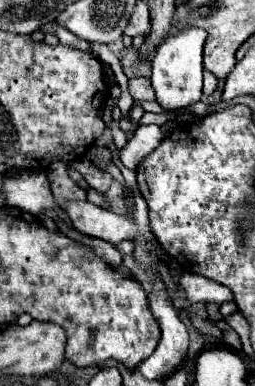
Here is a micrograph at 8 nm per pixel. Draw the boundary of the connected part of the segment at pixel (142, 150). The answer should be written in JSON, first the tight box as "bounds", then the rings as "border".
{"bounds":[119,124,163,170],"border":[[[149,124],[149,126],[139,126],[137,132],[133,134],[133,138],[125,144],[125,148],[119,152],[119,162],[129,168],[135,170],[137,164],[149,154],[153,152],[159,142],[163,140],[163,132],[157,124]]]}

